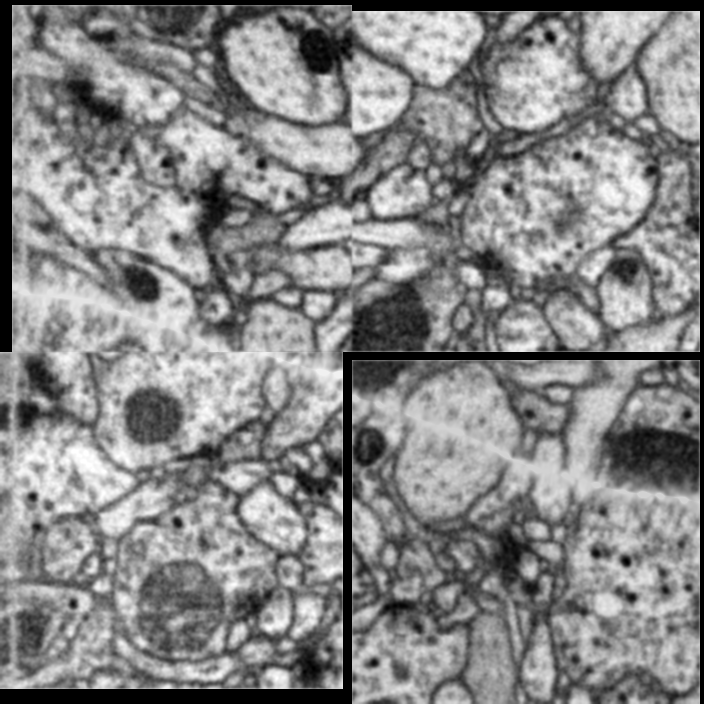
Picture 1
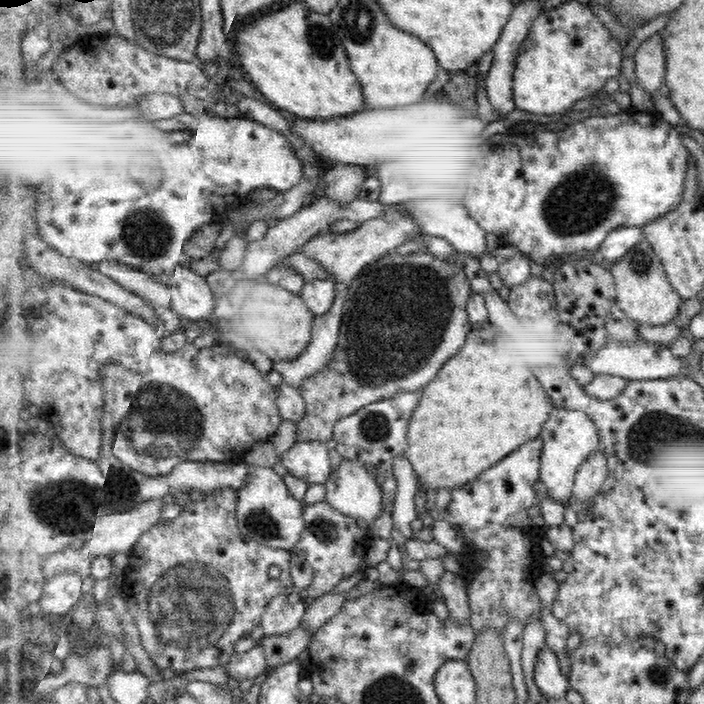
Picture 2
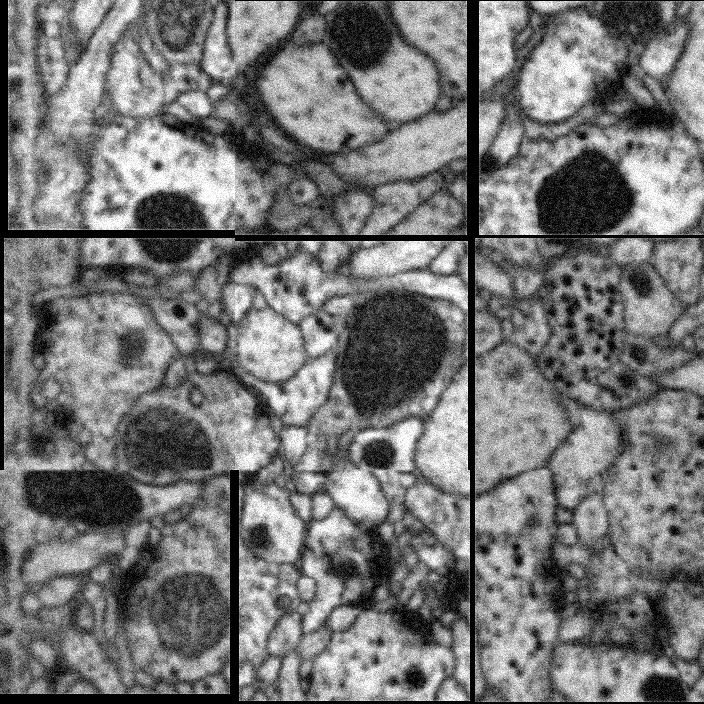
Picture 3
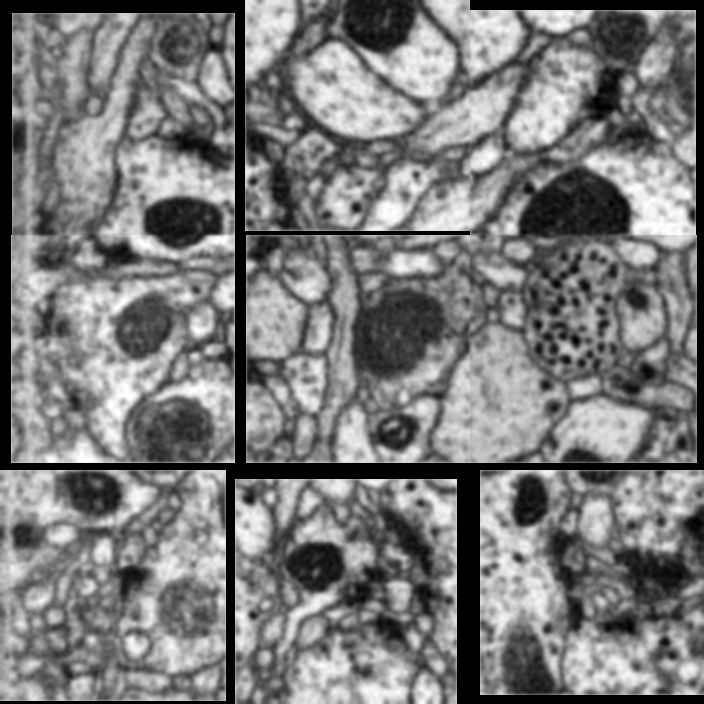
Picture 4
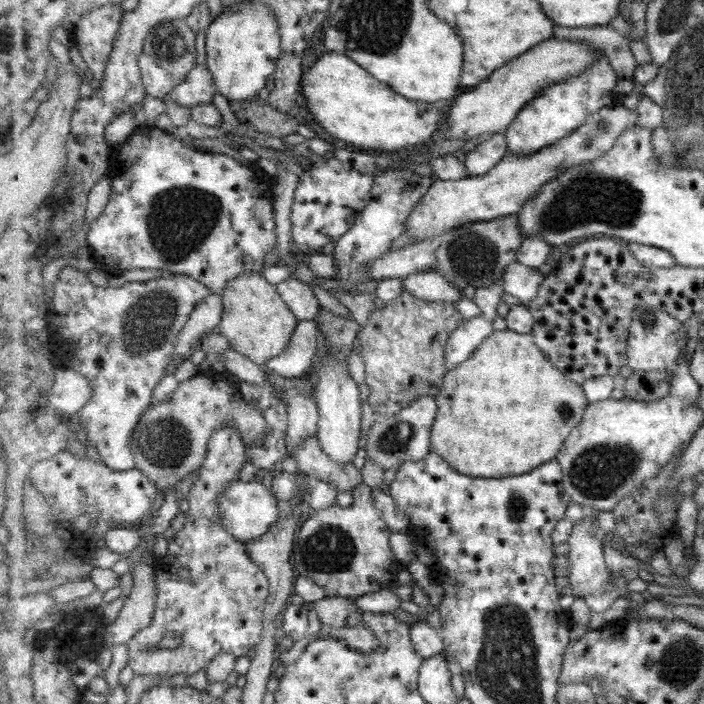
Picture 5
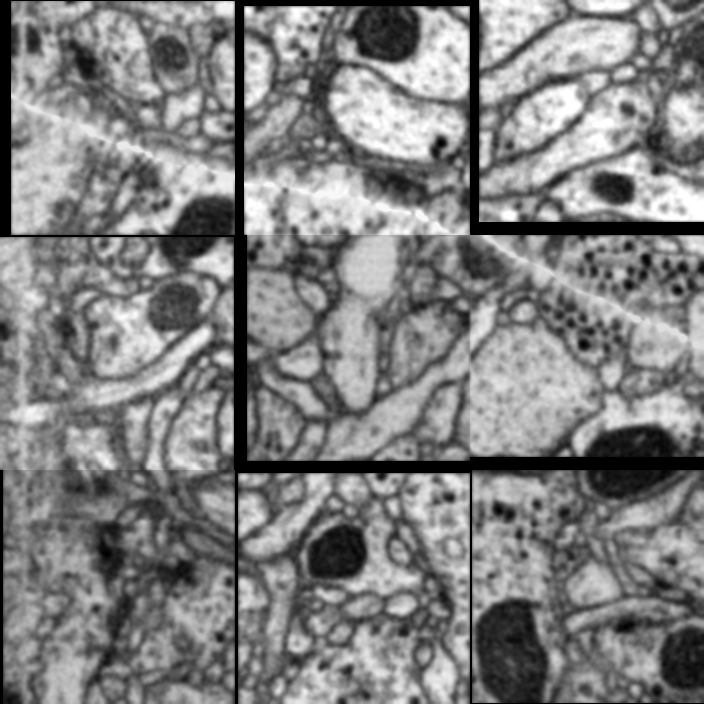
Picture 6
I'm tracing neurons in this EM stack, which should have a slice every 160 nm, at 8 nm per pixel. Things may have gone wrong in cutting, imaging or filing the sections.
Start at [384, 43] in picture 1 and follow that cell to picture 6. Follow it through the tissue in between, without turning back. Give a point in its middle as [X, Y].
[529, 1]

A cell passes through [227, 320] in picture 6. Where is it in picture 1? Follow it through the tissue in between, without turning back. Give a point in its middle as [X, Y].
[282, 343]

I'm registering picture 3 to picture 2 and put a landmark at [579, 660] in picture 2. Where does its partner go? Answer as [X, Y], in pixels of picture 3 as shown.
[584, 678]

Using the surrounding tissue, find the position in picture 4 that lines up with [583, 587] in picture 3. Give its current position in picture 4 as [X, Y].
[584, 570]

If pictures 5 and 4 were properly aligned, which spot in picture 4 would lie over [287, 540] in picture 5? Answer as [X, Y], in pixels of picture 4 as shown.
[274, 549]

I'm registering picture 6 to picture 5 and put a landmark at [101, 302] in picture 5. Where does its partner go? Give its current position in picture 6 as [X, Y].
[105, 306]

